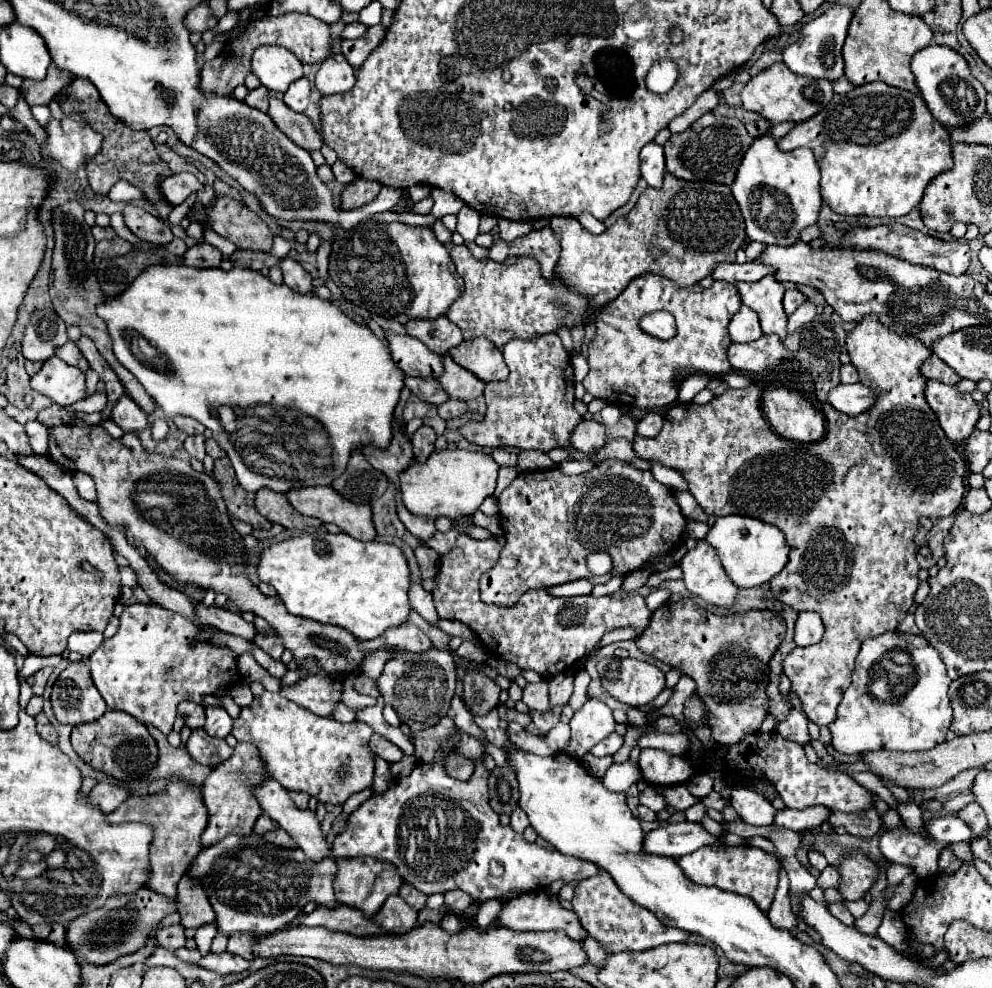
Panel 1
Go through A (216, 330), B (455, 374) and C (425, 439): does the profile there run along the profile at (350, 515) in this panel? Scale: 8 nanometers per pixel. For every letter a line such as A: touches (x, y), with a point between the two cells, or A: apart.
A: touches (307, 486)
B: apart
C: apart

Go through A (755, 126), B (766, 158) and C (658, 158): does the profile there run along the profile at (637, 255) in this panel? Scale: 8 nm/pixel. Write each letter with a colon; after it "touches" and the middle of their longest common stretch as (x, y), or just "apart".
A: touches (696, 180)
B: touches (740, 212)
C: touches (661, 184)

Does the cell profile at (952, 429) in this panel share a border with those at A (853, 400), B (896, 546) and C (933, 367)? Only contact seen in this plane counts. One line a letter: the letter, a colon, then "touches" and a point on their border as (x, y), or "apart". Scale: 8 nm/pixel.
A: apart
B: touches (936, 415)
C: touches (941, 381)

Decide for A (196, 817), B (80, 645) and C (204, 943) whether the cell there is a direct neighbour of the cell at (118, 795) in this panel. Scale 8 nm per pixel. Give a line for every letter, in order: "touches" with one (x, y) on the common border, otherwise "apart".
A: touches (118, 806)
B: apart
C: apart

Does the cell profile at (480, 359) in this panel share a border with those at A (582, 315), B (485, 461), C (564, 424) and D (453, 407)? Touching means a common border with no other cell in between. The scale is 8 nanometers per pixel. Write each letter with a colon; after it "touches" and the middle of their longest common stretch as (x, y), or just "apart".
A: touches (485, 338)
B: apart
C: touches (506, 366)
D: apart

